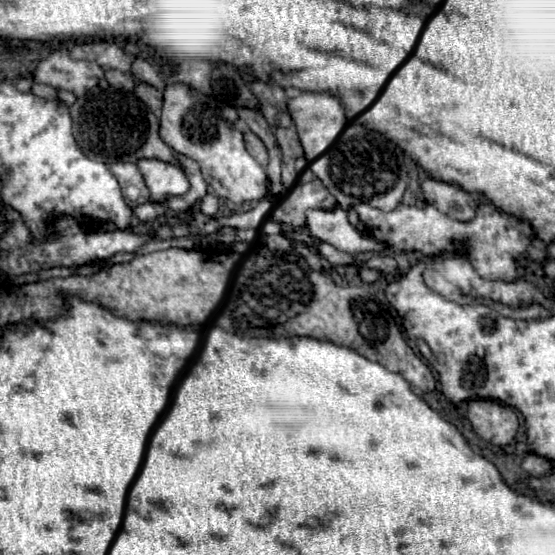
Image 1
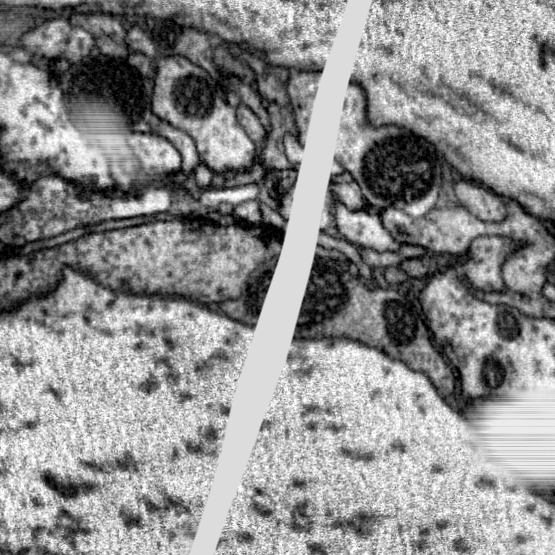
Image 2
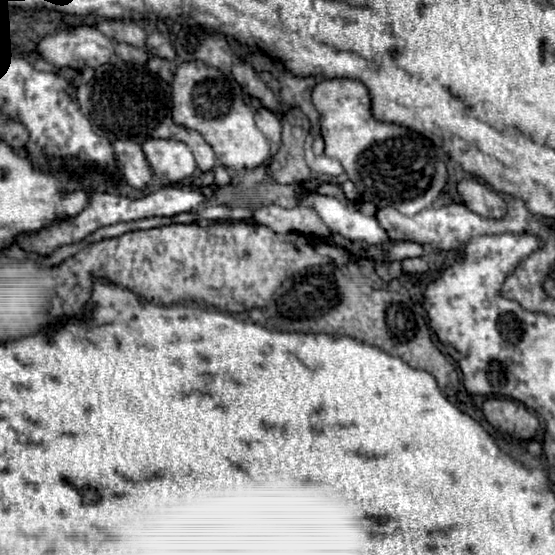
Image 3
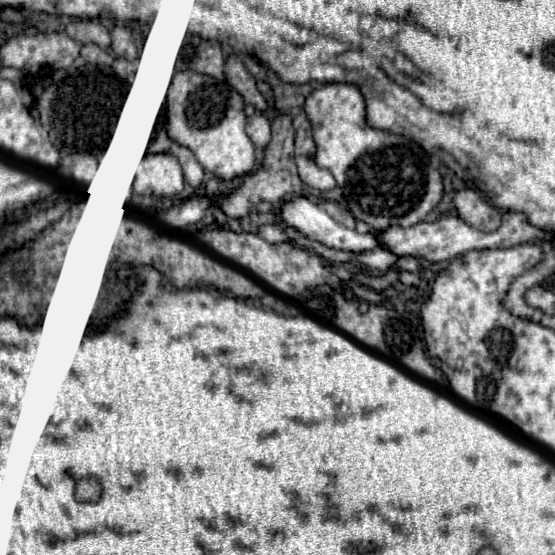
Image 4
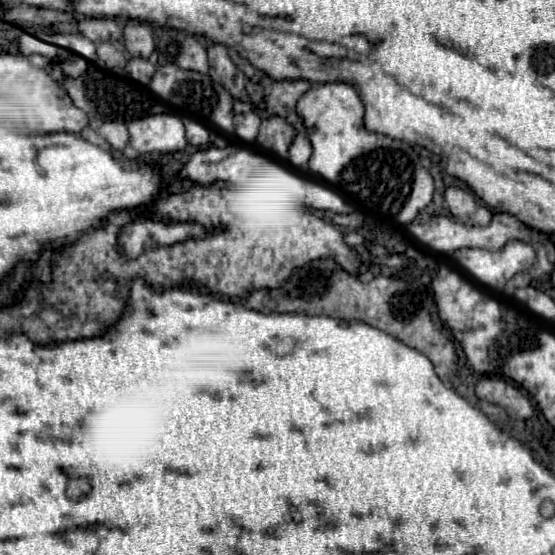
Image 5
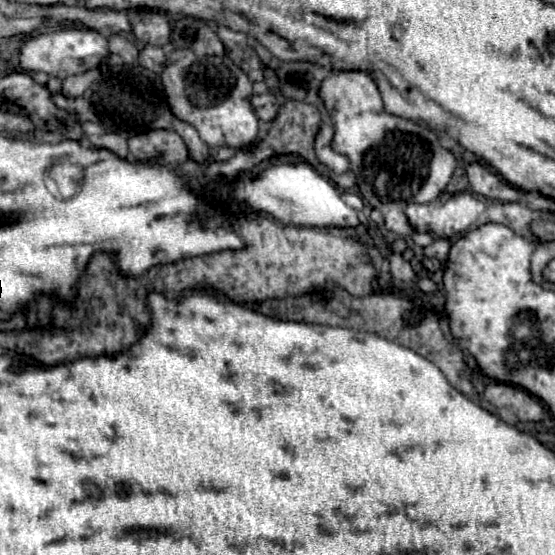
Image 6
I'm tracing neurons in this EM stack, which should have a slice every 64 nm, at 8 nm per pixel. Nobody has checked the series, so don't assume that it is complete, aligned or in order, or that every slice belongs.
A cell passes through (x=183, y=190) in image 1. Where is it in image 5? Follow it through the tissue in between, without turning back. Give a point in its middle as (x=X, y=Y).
(x=151, y=134)

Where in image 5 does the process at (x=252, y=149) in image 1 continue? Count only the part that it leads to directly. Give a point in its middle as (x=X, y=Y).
(x=247, y=126)

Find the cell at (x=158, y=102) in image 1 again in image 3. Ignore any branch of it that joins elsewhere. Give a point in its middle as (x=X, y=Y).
(x=166, y=70)

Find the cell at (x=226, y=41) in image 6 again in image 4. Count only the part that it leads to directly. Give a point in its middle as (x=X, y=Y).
(x=241, y=80)

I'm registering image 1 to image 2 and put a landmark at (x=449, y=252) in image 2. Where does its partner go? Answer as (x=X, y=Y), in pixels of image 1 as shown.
(x=420, y=249)

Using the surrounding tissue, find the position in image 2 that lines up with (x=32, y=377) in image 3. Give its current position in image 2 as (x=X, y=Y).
(x=6, y=367)

